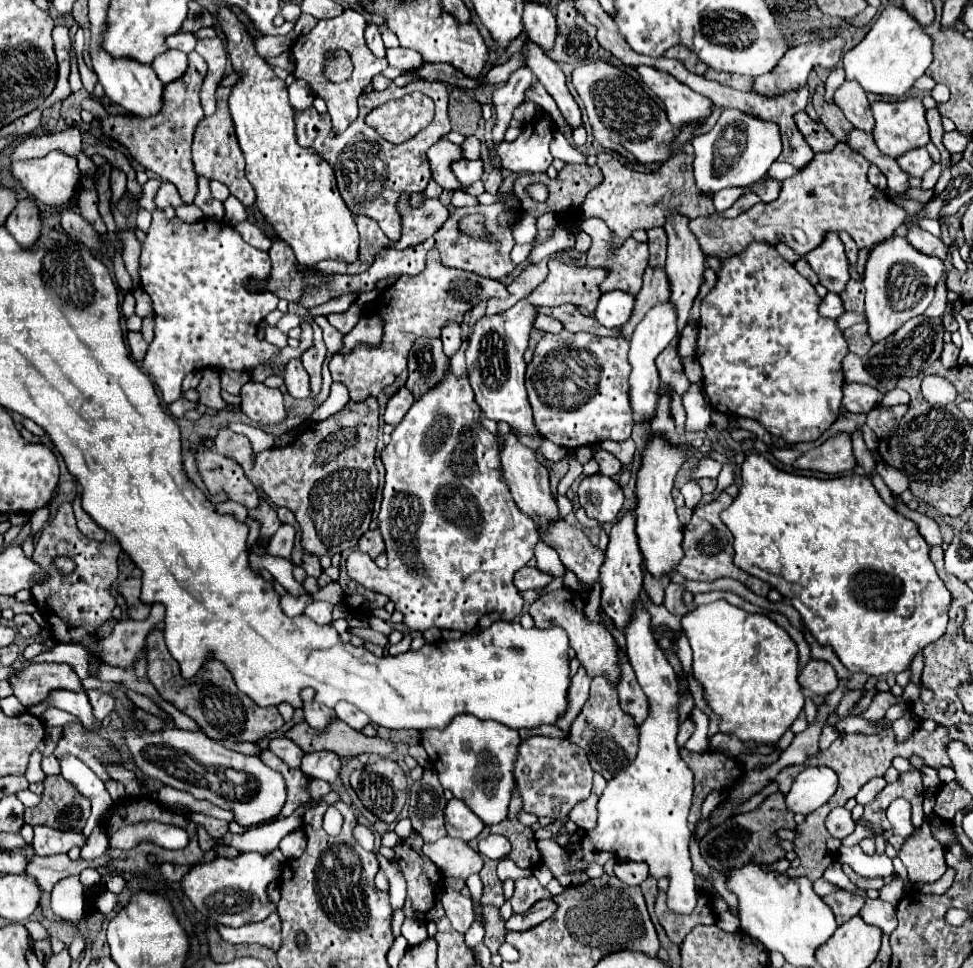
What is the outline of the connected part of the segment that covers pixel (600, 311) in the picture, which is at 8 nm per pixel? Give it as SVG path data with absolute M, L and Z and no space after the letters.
M608 291L600 297L598 307L594 317L604 325L604 327L618 327L624 325L630 319L634 307L634 297L622 291Z

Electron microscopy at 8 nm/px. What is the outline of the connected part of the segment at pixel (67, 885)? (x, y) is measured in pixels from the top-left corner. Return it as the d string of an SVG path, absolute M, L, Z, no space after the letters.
M76 875L60 879L50 895L52 895L52 911L60 919L68 919L74 925L78 925L84 919L86 911L90 909L86 901L86 887L82 887Z

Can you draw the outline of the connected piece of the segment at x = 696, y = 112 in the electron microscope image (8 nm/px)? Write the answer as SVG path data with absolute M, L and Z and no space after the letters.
M638 65L636 71L640 73L644 85L648 85L662 99L668 119L672 125L676 125L676 129L680 129L684 123L704 123L712 113L710 99L682 85L668 73L648 65Z

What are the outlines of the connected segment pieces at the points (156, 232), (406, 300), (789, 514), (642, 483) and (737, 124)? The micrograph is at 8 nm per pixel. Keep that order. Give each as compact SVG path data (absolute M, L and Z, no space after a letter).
M156 209L156 211L152 213L152 225L150 225L150 231L146 233L146 239L144 239L144 243L142 243L142 255L140 255L140 285L144 287L144 291L146 291L146 293L152 297L152 301L154 301L154 319L156 319L156 325L154 325L154 341L148 345L148 353L146 353L144 361L142 361L142 367L144 367L144 371L150 375L152 383L158 387L158 391L162 393L162 399L164 399L166 405L168 405L168 403L174 403L174 401L180 397L182 379L184 379L188 373L192 373L192 371L198 371L198 369L204 369L204 367L218 367L218 369L232 369L232 371L244 371L244 369L246 369L246 371L250 371L250 369L256 367L258 363L272 363L272 357L278 353L278 349L276 349L274 345L270 345L270 343L264 343L264 341L256 339L256 331L258 331L258 323L260 323L270 311L276 309L276 305L278 305L280 299L278 299L274 293L270 293L270 291L260 291L260 293L248 291L248 289L246 289L246 281L248 281L250 277L254 277L254 279L258 279L258 281L268 279L268 277L270 277L270 257L268 257L268 253L262 253L262 251L254 249L252 245L248 245L246 241L242 241L242 237L240 237L240 235L234 231L234 227L230 227L228 223L224 223L224 221L220 221L220 223L208 221L208 225L206 225L206 221L198 221L198 223L188 225L188 223L182 223L180 219L176 219L176 217L170 219L170 221L166 221L162 209Z
M428 263L428 267L416 277L402 275L394 285L381 292L375 312L384 323L382 345L378 347L378 369L370 369L368 365L356 365L350 361L354 373L340 375L340 357L332 357L330 373L334 381L340 381L348 387L352 401L364 401L368 397L376 397L384 387L392 385L394 379L406 369L408 351L418 337L440 337L440 331L450 321L462 321L462 317L474 309L480 301L488 299L506 299L510 293L506 285L500 281L480 277L476 273L464 269L448 269L442 263Z
M750 455L742 463L742 487L740 487L740 493L734 499L734 503L722 513L722 521L734 535L734 551L736 551L734 553L734 563L740 569L744 569L746 573L750 573L750 575L754 575L758 579L764 579L766 583L776 587L782 595L786 595L786 599L790 599L794 609L800 613L804 627L816 637L816 641L820 645L832 647L836 657L842 661L842 665L850 673L864 673L864 675L880 677L880 675L888 675L888 673L906 671L910 661L914 659L914 655L918 651L922 651L926 645L938 641L944 635L946 623L948 623L950 591L946 589L946 585L938 577L938 573L936 573L936 569L934 569L934 565L932 565L932 561L928 557L930 547L926 545L926 541L918 533L916 523L906 519L906 517L902 517L902 515L898 515L898 513L894 513L894 509L888 507L882 501L882 497L878 495L878 491L874 489L872 481L866 475L836 477L836 479L802 477L802 475L792 475L792 473L776 469L762 455Z
M650 437L644 457L642 457L642 469L638 471L638 483L636 483L636 535L638 535L638 545L644 557L646 571L652 577L664 577L670 575L682 561L684 549L682 549L682 525L676 517L676 505L672 501L672 487L674 487L674 477L684 463L684 459L692 456L695 451L708 453L713 450L713 446L703 445L700 448L689 450L676 449L668 445L662 437Z
M724 109L718 123L708 133L693 139L692 146L696 187L702 193L716 193L726 187L748 187L760 181L782 151L780 133L774 123L754 119L738 109Z

